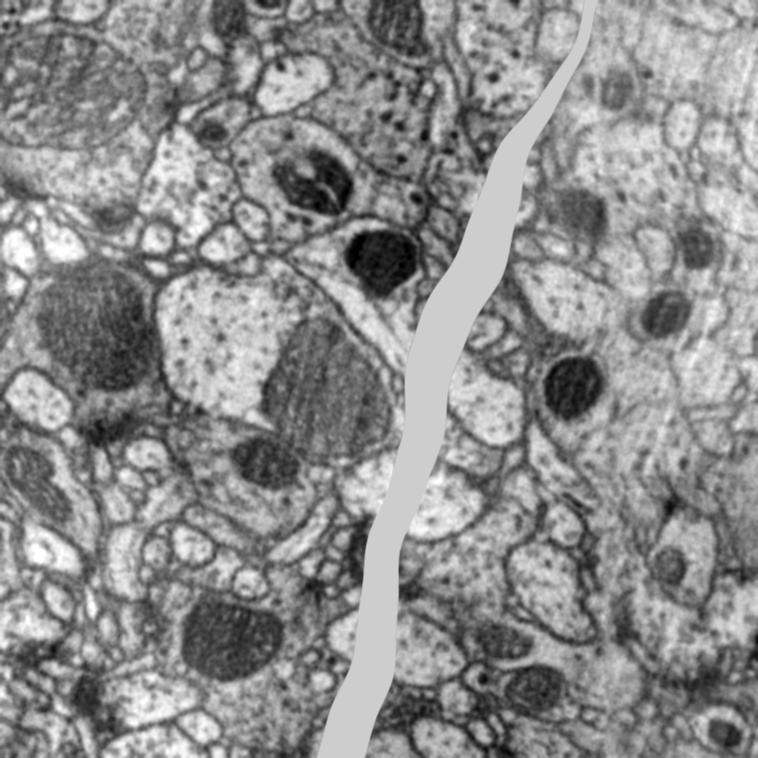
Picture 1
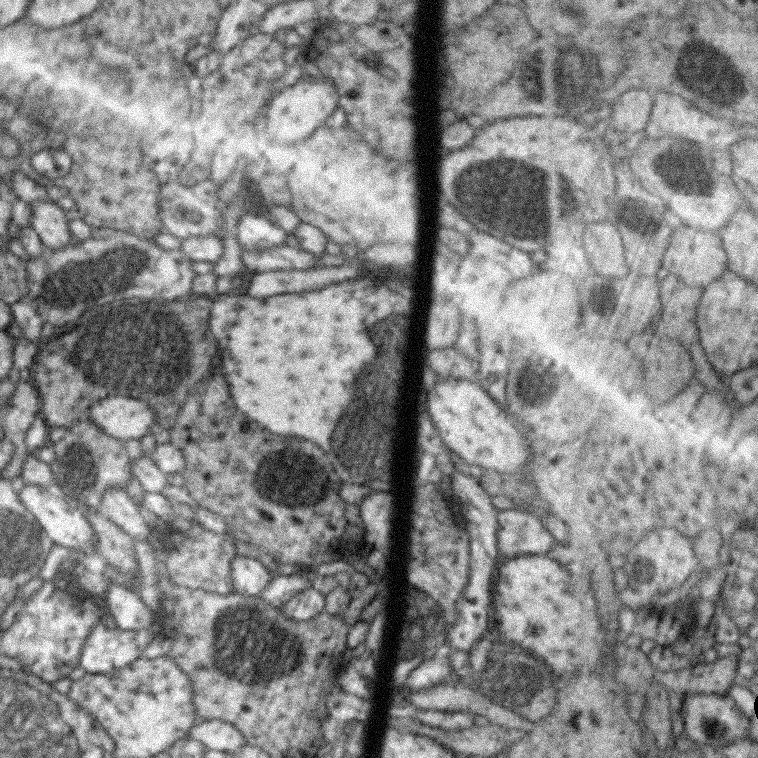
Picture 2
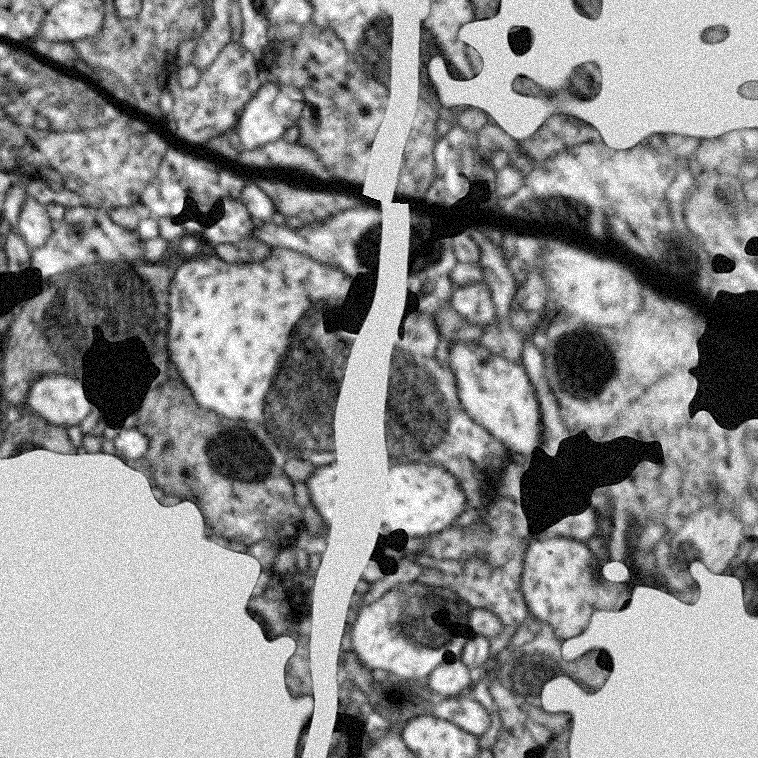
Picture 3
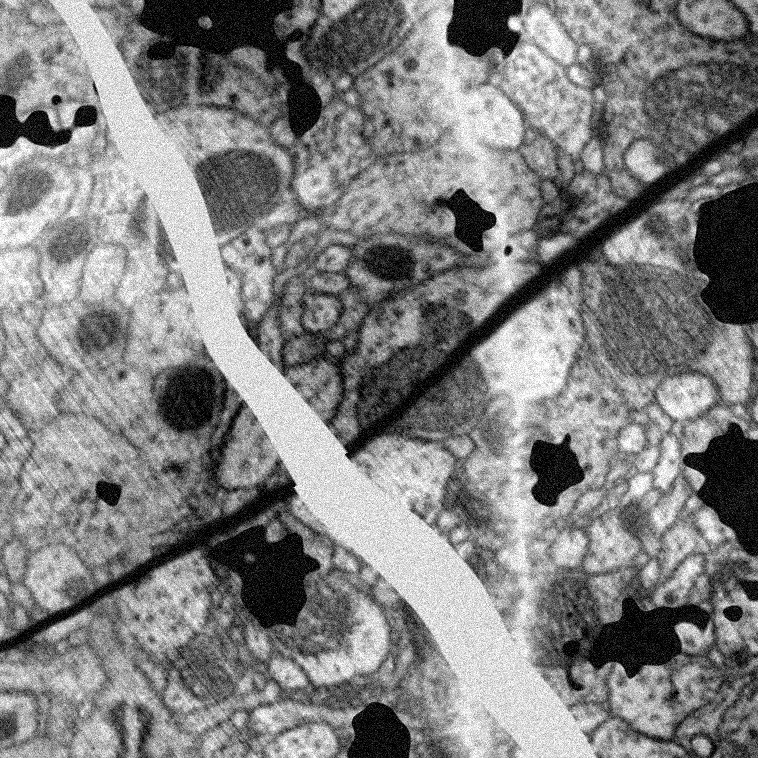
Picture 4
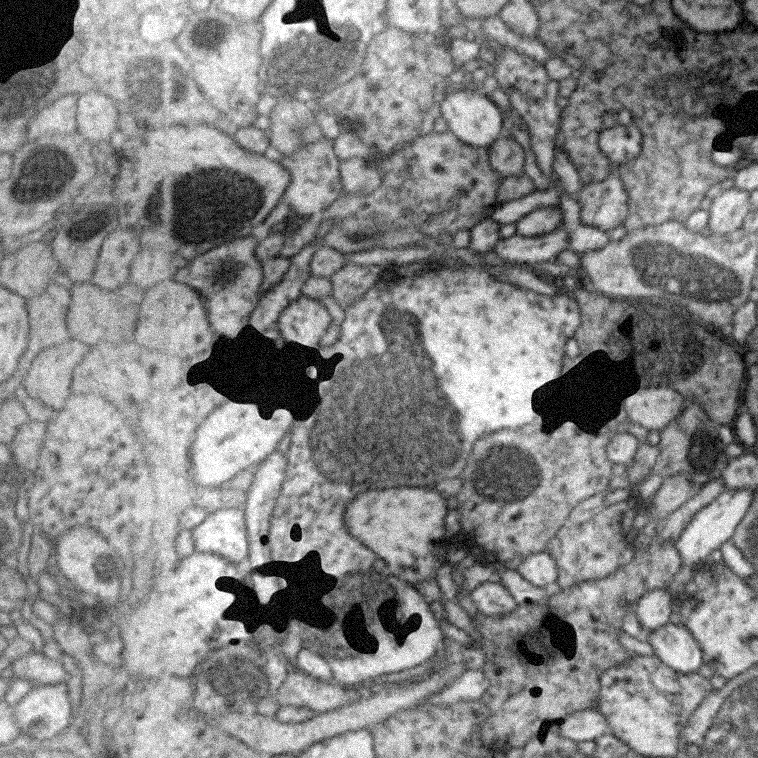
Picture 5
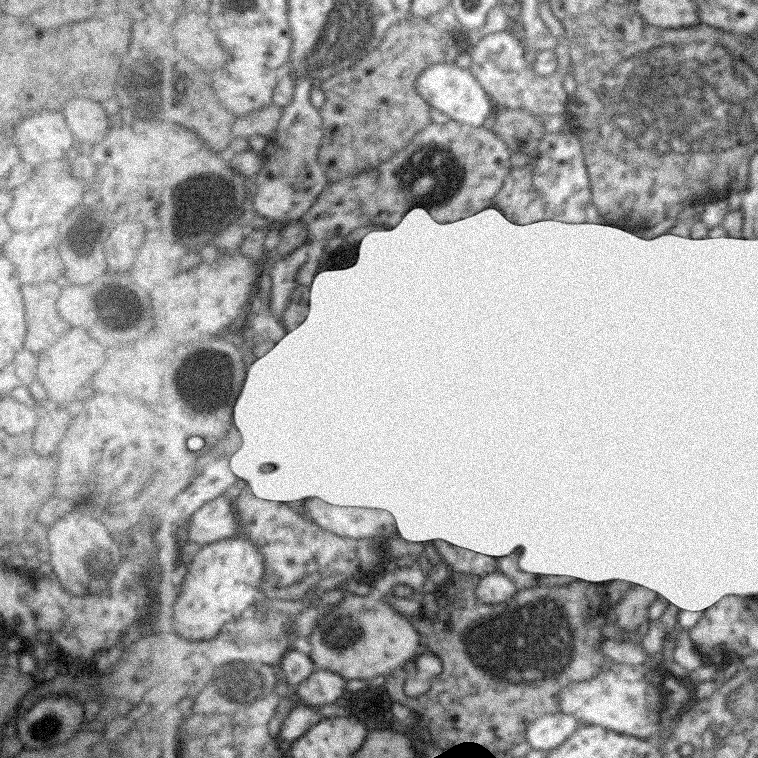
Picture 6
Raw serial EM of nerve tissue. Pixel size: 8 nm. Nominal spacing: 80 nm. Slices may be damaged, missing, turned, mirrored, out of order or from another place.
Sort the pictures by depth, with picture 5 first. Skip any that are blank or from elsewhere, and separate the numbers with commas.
5, 2, 4, 3, 6, 1

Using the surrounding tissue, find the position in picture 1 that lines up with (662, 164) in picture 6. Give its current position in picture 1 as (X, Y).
(74, 157)

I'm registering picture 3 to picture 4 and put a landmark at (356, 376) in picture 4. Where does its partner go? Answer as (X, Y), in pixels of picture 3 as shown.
(448, 374)

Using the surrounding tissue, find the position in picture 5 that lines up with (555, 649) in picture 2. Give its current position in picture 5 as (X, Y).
(195, 645)

